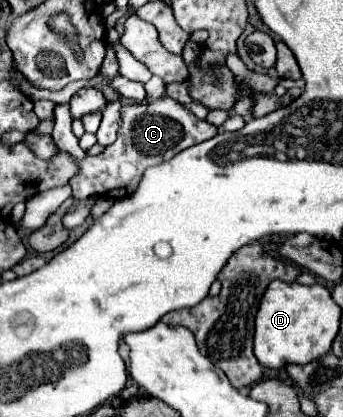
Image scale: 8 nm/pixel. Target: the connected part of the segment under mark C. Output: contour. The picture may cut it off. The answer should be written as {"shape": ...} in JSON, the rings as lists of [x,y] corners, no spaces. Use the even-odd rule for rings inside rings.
{"shape":[[[166,95],[148,103],[122,105],[120,117],[122,125],[118,129],[116,141],[110,147],[106,147],[100,155],[84,157],[82,161],[78,161],[78,173],[70,179],[74,199],[86,199],[92,195],[106,195],[110,199],[116,199],[116,189],[132,193],[142,173],[150,165],[164,163],[180,151],[202,143],[218,133],[218,129],[212,123],[198,119],[184,105],[176,103],[174,99],[168,99]]]}

